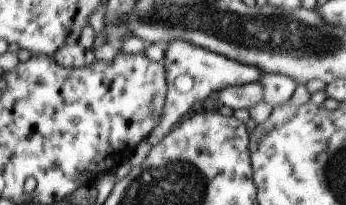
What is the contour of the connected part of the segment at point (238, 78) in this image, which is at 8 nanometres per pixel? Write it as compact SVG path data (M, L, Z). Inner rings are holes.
M182 39L171 40L165 46L163 60L166 66L166 101L162 109L162 119L152 130L152 133L145 139L148 145L158 145L168 133L170 133L184 118L193 113L192 106L195 103L213 97L226 87L248 85L262 79L263 71L252 65L230 59L229 57L217 54L204 49L194 43L182 41Z

